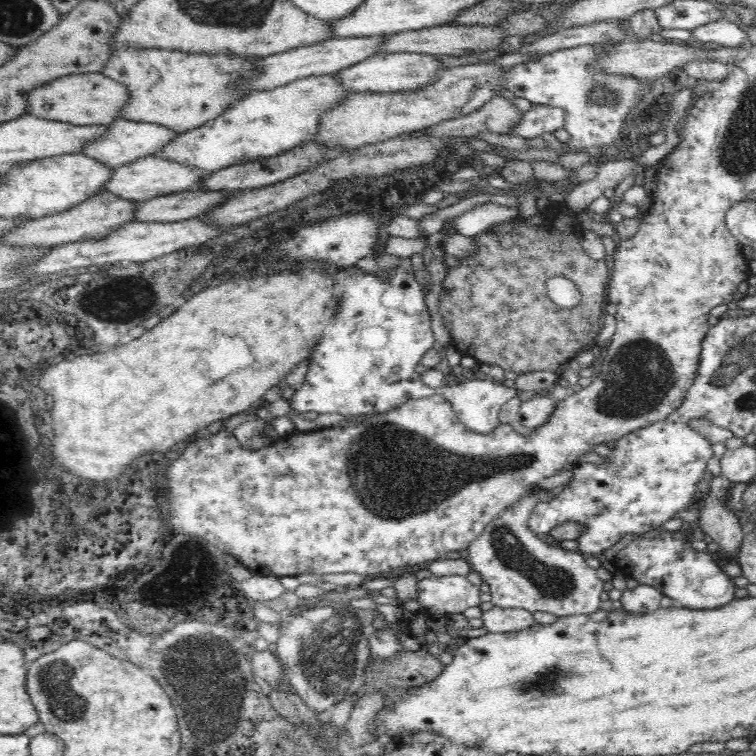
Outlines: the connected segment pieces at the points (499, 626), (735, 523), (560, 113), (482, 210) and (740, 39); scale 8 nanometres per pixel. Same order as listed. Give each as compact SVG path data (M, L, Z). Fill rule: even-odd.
M492 608L483 612L484 627L488 633L504 633L526 630L534 626L533 614L522 608Z
M721 474L715 476L710 481L707 494L697 496L699 519L696 522L702 528L703 534L710 536L726 552L728 562L737 562L745 534L734 510L728 506L732 487L733 483L729 478Z
M532 104L532 108L522 112L522 122L514 124L511 131L512 136L522 136L532 139L540 137L541 134L554 133L564 129L566 122L566 111L560 107Z
M490 202L477 205L466 214L454 218L450 229L473 237L490 226L518 218L520 218L520 208L508 208L508 206Z
M722 18L710 24L703 24L692 32L697 40L707 42L708 45L720 44L734 48L748 40L746 32L740 28L740 22L734 18Z

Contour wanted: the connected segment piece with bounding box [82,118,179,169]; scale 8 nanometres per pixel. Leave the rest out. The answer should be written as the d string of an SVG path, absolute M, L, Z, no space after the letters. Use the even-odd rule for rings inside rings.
M122 118L114 120L108 126L109 132L105 136L99 137L92 144L88 144L83 149L82 154L92 160L102 162L112 169L134 163L137 159L158 155L171 141L174 141L179 136L178 132L162 125L139 123Z

